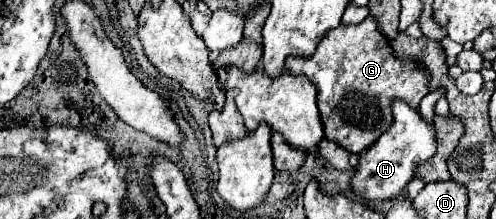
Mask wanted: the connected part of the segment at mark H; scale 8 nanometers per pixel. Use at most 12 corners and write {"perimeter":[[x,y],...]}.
{"perimeter":[[404,101],[360,155],[352,189],[398,197],[436,149],[434,127]]}

